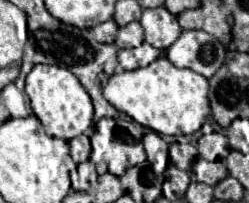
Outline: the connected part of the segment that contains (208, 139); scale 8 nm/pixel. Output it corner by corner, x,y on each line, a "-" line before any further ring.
208,133
208,135
202,135
198,139
198,153
200,157
208,159
208,161
220,161
220,159
226,159
228,153
230,153
230,147
228,147
228,139
222,135
222,133

